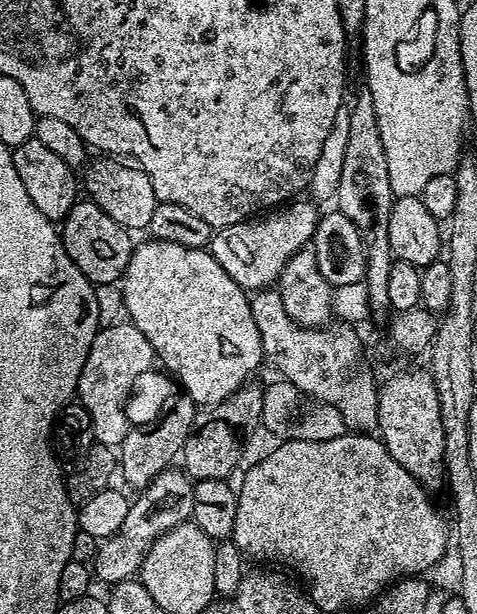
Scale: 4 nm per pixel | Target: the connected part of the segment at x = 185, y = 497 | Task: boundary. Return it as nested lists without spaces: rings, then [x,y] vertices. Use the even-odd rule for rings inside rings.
[[[177,466],[164,468],[146,488],[136,493],[135,499],[127,510],[127,519],[123,526],[109,539],[100,541],[95,557],[95,576],[106,586],[112,586],[124,580],[134,579],[141,571],[141,563],[151,546],[165,532],[175,526],[186,523],[193,514],[193,485],[184,470]]]

